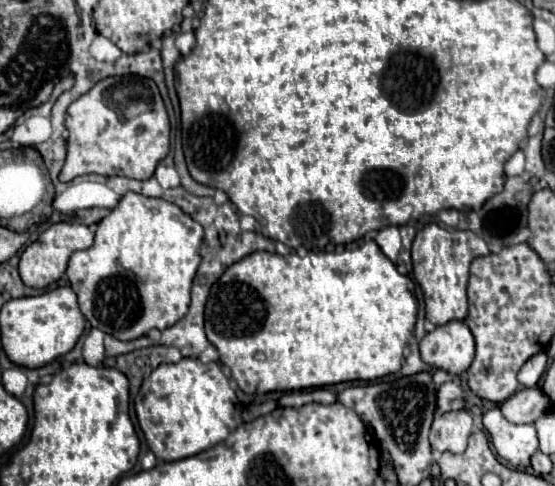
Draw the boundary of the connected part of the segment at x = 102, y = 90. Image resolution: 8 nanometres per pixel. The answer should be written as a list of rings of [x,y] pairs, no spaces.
[[[117,76],[97,82],[67,108],[65,126],[69,140],[67,160],[59,174],[61,182],[71,182],[83,174],[149,180],[157,164],[169,154],[169,116],[155,82],[149,78]]]

